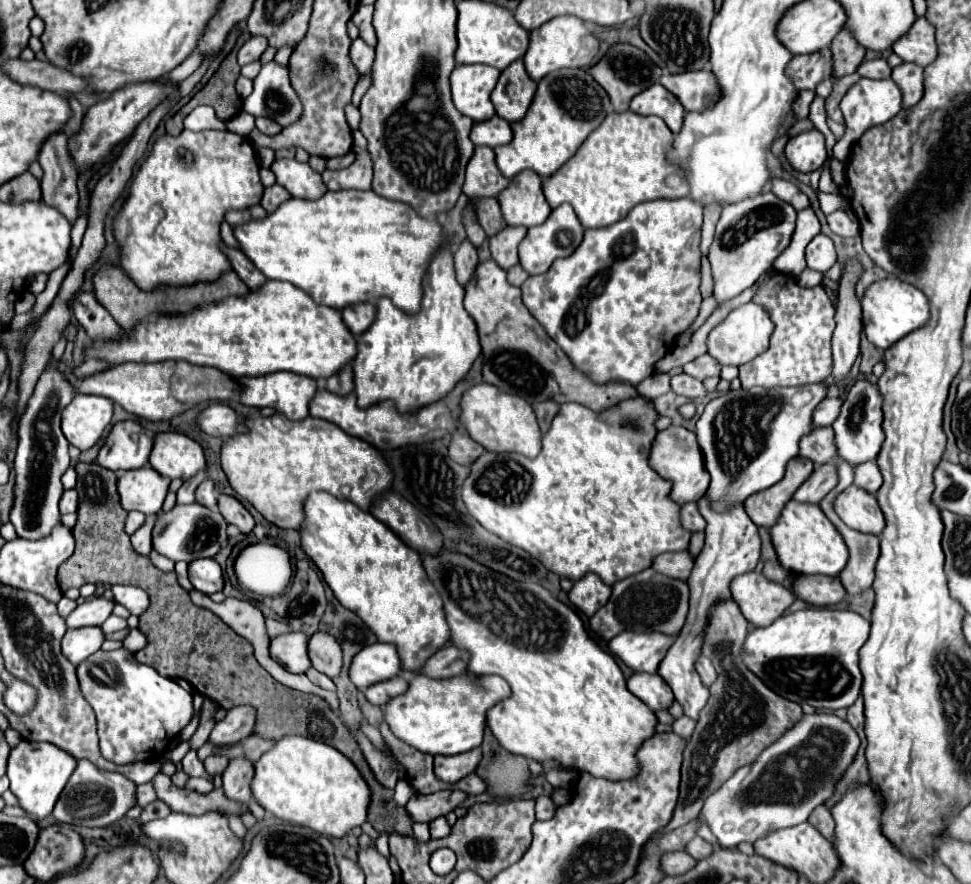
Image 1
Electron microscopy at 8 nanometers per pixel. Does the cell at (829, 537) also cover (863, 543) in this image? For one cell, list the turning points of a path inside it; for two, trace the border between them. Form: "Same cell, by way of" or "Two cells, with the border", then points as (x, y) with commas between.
Two cells, with the border (825, 514), (835, 525), (839, 534), (843, 537), (844, 543), (847, 545), (848, 564), (838, 573), (838, 577)

